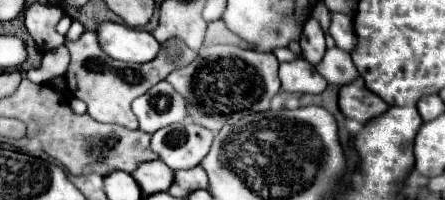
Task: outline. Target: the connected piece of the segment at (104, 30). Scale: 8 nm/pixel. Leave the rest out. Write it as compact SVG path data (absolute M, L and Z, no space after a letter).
M101 21L97 25L97 39L101 49L117 61L147 63L161 49L151 33L111 21Z

